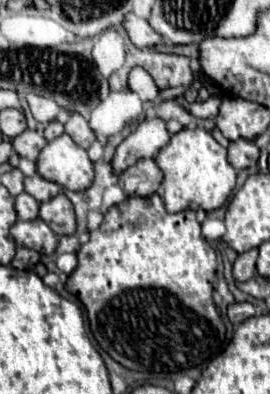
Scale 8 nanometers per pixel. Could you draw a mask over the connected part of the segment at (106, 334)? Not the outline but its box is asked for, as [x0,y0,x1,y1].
[65,194,225,376]

